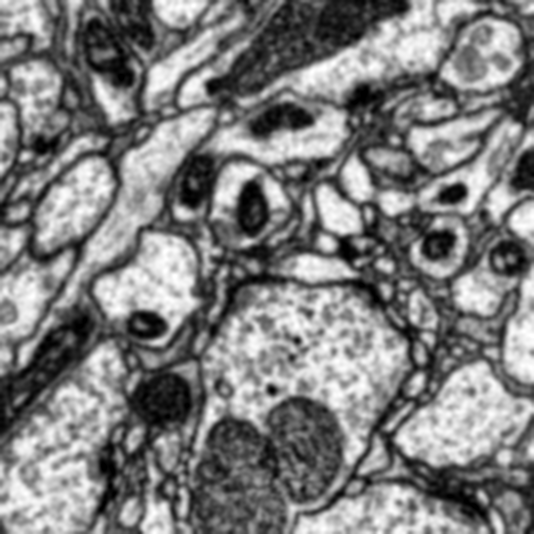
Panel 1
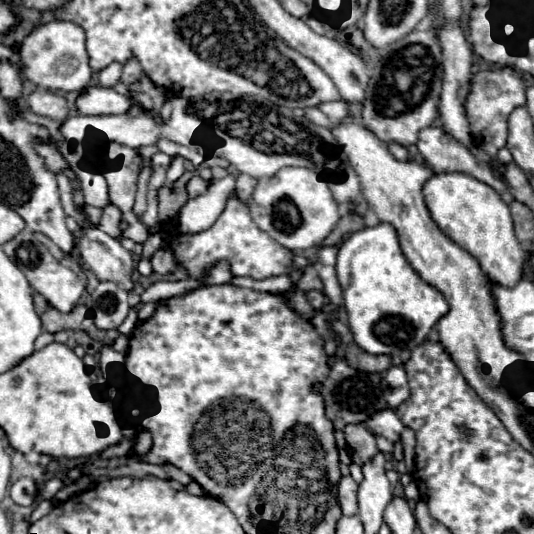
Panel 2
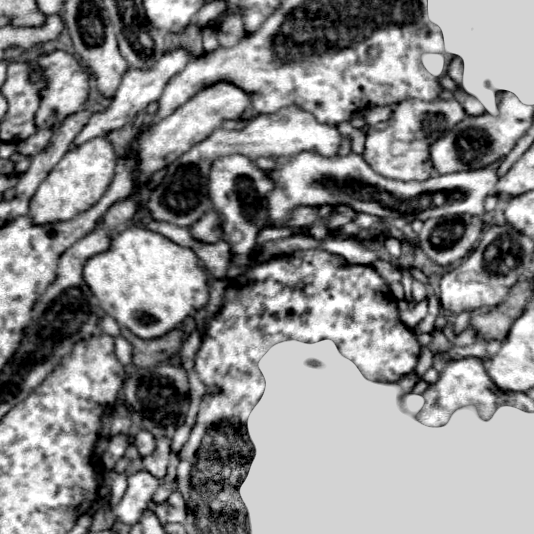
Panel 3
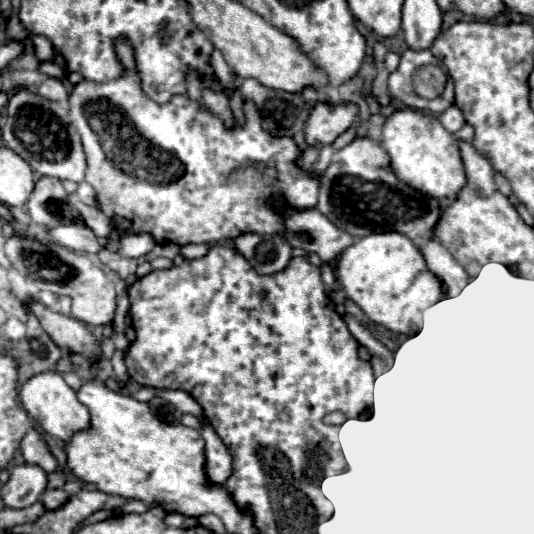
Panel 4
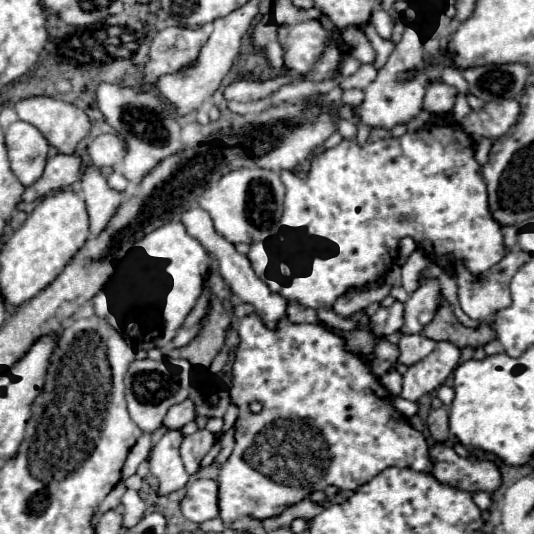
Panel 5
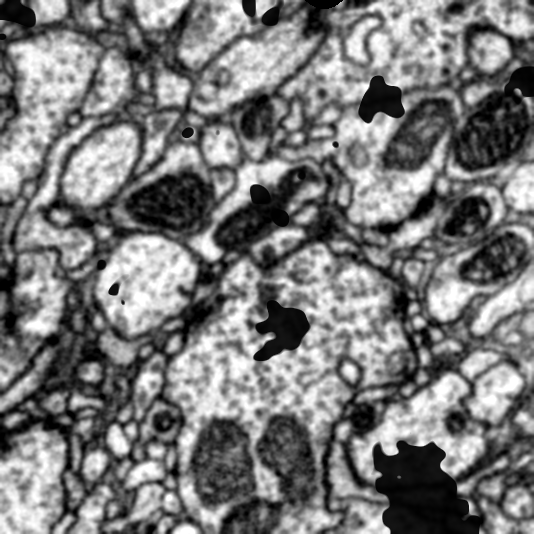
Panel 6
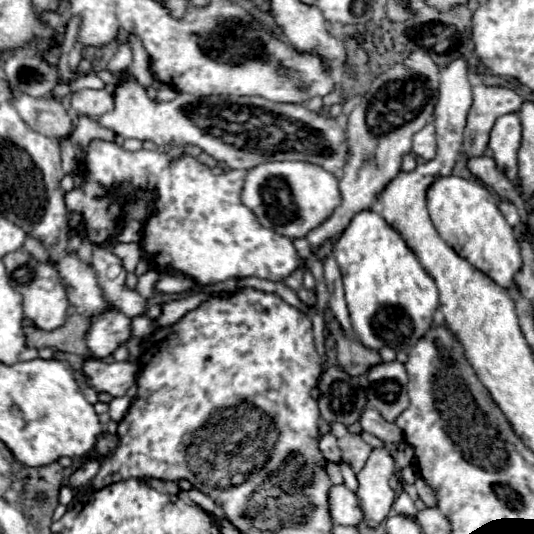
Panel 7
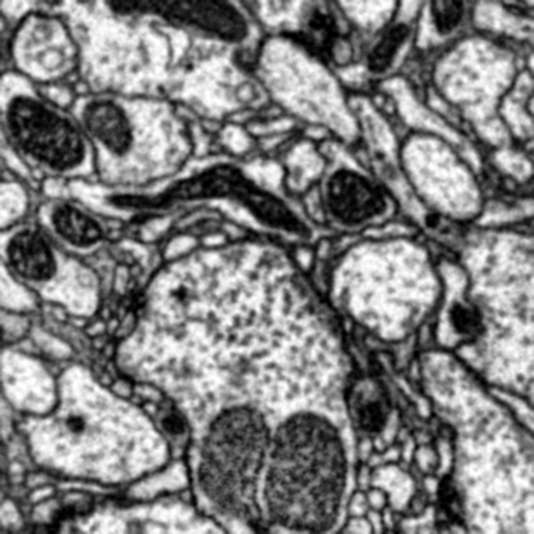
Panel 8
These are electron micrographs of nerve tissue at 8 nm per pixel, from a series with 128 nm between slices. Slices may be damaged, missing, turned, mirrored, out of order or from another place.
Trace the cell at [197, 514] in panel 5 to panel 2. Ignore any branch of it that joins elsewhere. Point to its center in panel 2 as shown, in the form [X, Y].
[346, 490]

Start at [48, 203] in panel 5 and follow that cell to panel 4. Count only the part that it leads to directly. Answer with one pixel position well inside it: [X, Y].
[424, 156]

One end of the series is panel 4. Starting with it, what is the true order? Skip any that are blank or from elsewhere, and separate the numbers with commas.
4, 6, 8, 3, 1, 2, 7, 5

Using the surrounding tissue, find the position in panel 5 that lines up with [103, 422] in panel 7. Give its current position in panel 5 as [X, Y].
[431, 421]

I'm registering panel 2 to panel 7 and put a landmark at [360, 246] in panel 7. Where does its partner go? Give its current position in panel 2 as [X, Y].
[361, 255]

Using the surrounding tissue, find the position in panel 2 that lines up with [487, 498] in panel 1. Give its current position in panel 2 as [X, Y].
[45, 492]

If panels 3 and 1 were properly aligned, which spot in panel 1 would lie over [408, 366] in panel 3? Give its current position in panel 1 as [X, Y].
[406, 370]

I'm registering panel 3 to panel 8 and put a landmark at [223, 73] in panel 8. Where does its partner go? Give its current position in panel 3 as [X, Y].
[315, 77]

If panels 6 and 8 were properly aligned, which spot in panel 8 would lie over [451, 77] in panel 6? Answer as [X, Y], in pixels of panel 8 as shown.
[82, 77]

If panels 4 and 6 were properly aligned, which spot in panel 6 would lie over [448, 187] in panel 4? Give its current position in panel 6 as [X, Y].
[85, 187]

